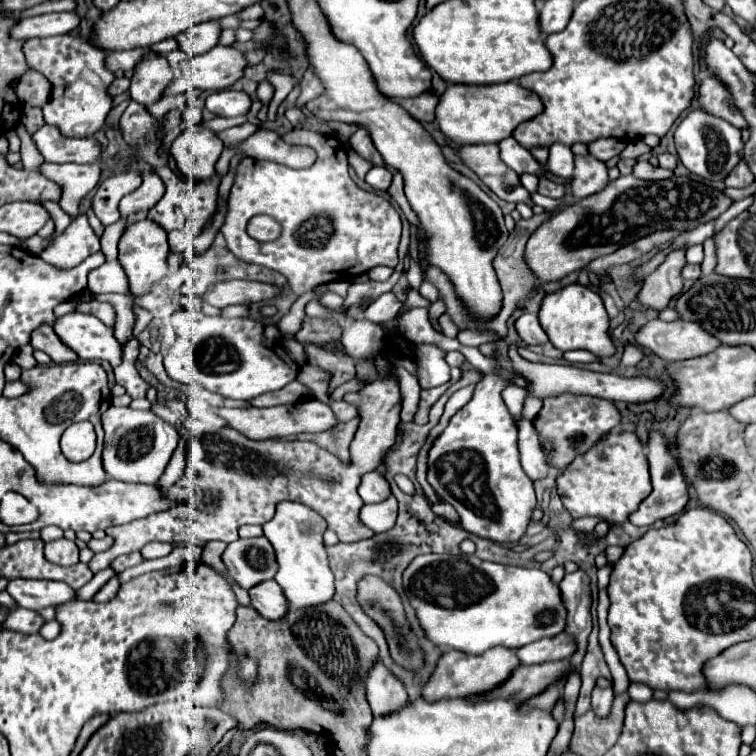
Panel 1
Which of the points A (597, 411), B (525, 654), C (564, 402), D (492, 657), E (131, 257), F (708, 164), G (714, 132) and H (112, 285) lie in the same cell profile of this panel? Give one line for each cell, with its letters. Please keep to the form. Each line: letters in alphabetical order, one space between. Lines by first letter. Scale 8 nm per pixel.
A C
B
D
E
F G
H

